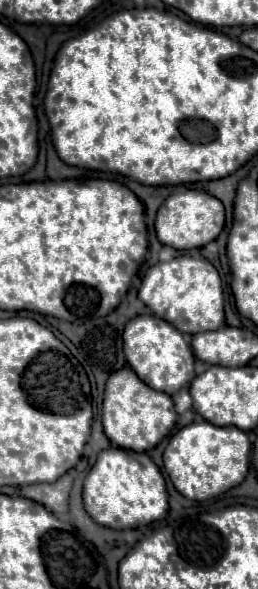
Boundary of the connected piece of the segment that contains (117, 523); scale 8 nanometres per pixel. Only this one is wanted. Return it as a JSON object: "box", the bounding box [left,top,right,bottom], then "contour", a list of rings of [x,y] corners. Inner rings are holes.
{"box":[83,446,169,530],"contour":[[[119,446],[101,450],[95,466],[83,482],[83,502],[87,514],[103,526],[113,530],[139,528],[163,520],[169,510],[165,478],[157,464],[141,452],[131,452]]]}

